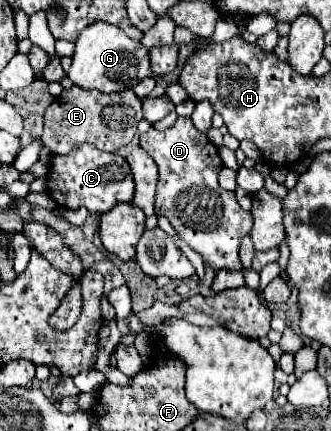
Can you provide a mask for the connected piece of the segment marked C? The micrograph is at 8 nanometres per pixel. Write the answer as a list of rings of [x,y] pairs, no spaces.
[[[81,144],[75,146],[69,154],[53,154],[51,166],[47,172],[47,194],[67,210],[87,208],[95,216],[103,216],[113,206],[121,202],[131,202],[133,198],[133,174],[125,158],[101,152],[95,146]]]

